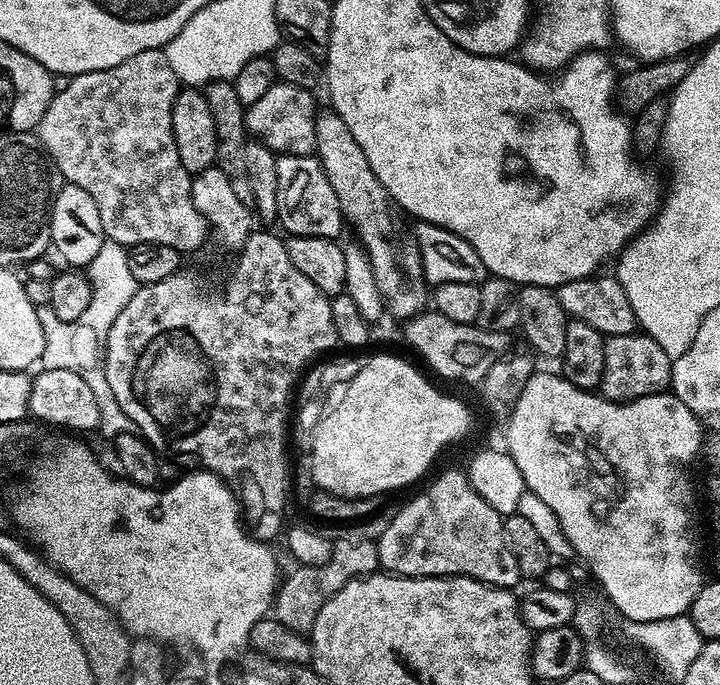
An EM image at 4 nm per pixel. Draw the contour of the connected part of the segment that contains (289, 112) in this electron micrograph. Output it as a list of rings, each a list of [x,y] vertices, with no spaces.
[[[277,82],[258,98],[258,102],[247,105],[244,121],[249,133],[271,152],[290,156],[310,156],[316,151],[316,117],[318,107],[313,93],[307,88]]]

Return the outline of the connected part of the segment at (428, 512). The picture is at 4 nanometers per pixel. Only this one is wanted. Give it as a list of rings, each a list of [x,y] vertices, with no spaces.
[[[452,468],[444,472],[425,492],[420,492],[409,504],[396,508],[394,520],[376,540],[380,568],[389,574],[398,576],[472,576],[483,584],[492,584],[495,588],[515,589],[522,580],[518,562],[512,548],[508,545],[508,535],[504,533],[505,517],[499,516],[474,490],[468,481],[467,471]]]

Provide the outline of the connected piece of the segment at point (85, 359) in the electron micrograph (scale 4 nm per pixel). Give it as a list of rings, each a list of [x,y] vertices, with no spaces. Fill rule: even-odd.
[[[92,293],[90,305],[86,308],[85,313],[72,323],[57,321],[49,307],[36,309],[43,330],[41,367],[43,369],[71,370],[86,382],[86,386],[93,391],[94,398],[99,404],[100,432],[108,437],[108,440],[113,439],[123,431],[127,431],[130,426],[128,416],[118,406],[114,392],[109,382],[106,381],[104,368],[105,342],[108,338],[110,326],[114,324],[114,319],[118,318],[118,314],[125,309],[125,306],[120,304],[120,300],[124,300],[124,296],[108,296],[108,300],[96,300],[96,295]],[[100,312],[104,312],[104,328],[92,328],[92,324],[84,324],[84,320],[88,320],[88,316],[100,316]],[[64,332],[72,332],[72,340],[68,340],[68,344],[64,344]]]

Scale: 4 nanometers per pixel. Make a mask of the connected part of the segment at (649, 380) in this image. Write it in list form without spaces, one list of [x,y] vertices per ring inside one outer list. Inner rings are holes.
[[[637,330],[630,334],[607,337],[604,345],[606,346],[606,370],[602,374],[602,382],[598,389],[599,395],[603,396],[604,399],[624,404],[628,400],[653,396],[655,392],[663,392],[669,387],[672,379],[673,357],[668,356],[666,350],[662,350],[662,346],[658,346],[658,342],[654,342],[654,338],[650,338],[643,331]]]

